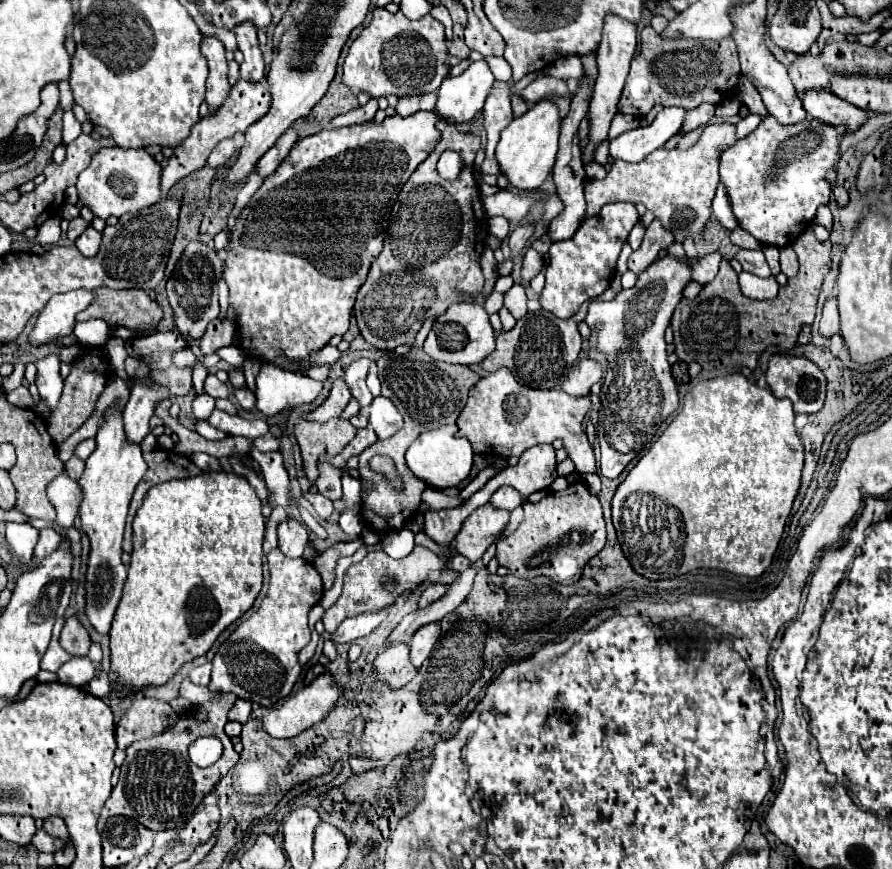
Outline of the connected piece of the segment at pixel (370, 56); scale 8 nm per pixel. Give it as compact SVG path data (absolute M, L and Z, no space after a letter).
M376 7L370 25L350 45L344 61L344 85L354 91L368 91L372 97L384 97L388 93L396 97L418 95L438 91L442 79L450 71L444 37L444 25L430 15L410 21L402 11L388 13Z

